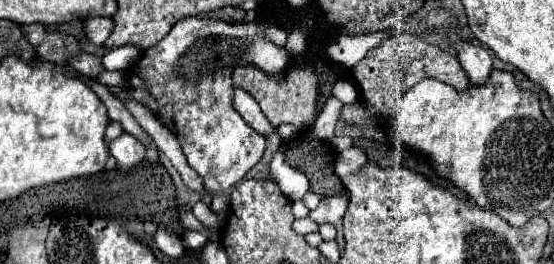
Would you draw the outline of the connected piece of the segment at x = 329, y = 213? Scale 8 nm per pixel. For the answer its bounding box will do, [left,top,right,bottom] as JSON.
[309,196,347,226]

